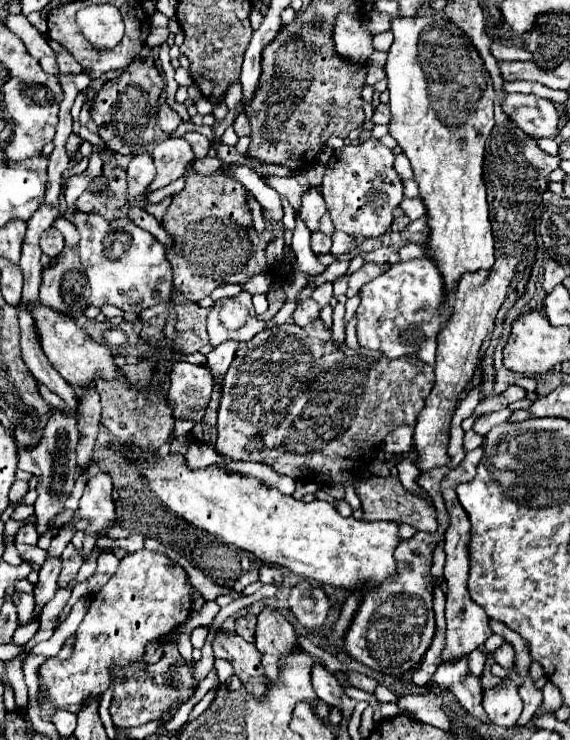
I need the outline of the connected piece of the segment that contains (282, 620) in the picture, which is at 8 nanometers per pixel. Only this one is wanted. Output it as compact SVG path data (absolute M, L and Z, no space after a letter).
M265 606L257 616L255 646L263 656L267 678L275 678L279 674L279 656L295 650L295 644L297 636L287 618L279 610Z

